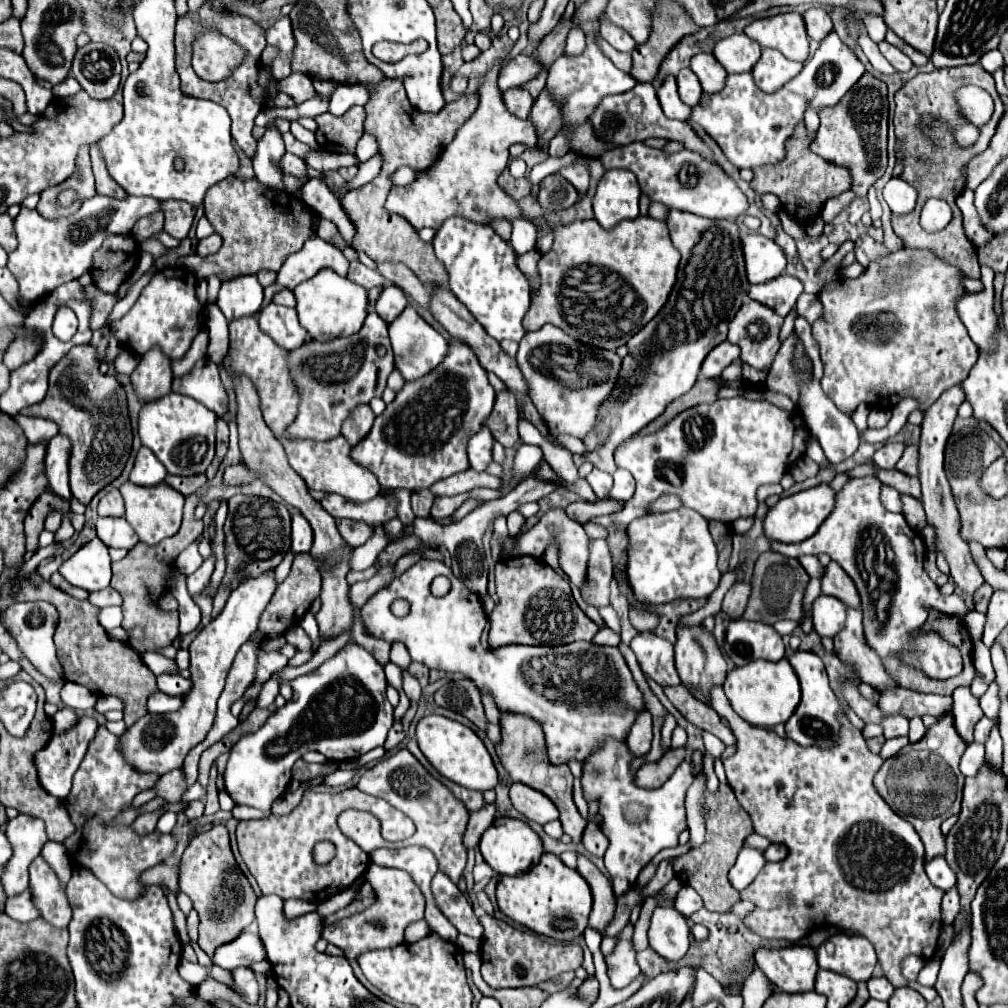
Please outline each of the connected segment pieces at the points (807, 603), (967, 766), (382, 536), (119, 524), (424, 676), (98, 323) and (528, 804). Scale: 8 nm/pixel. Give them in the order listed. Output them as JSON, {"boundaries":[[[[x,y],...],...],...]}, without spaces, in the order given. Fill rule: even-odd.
{"boundaries":[[[[812,577],[810,583],[808,583],[808,587],[806,587],[806,595],[804,595],[804,609],[806,611],[810,611],[812,599],[816,599],[818,593],[820,593],[820,579],[818,577]]],[[[970,743],[962,755],[962,761],[960,761],[960,771],[967,776],[975,776],[978,773],[978,769],[982,767],[984,763],[984,745],[980,743]]],[[[379,525],[374,529],[374,535],[370,537],[370,541],[366,541],[364,545],[356,547],[352,557],[350,557],[350,569],[352,571],[364,571],[368,567],[372,567],[376,563],[376,557],[384,551],[384,547],[388,545],[388,538],[384,528]]],[[[100,517],[96,521],[98,537],[108,545],[108,547],[122,547],[122,549],[132,549],[138,543],[136,531],[128,525],[126,519],[116,519],[116,517]]],[[[410,663],[410,667],[408,667],[408,671],[420,681],[420,685],[422,687],[426,687],[428,685],[428,675],[430,675],[430,669],[426,667],[426,665],[422,665],[422,663]]],[[[86,285],[84,287],[84,295],[90,301],[92,307],[92,315],[90,315],[90,329],[102,329],[106,323],[108,313],[112,311],[114,303],[116,303],[116,295],[106,295],[102,291],[98,291],[94,285]]],[[[512,783],[510,801],[512,801],[514,809],[520,811],[526,819],[536,821],[540,825],[544,825],[552,819],[558,819],[558,809],[554,807],[554,803],[546,795],[530,789],[524,783]]]]}

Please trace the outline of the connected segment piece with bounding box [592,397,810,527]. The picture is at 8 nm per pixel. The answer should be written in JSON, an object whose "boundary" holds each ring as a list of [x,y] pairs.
{"boundary":[[[742,397],[718,399],[710,405],[696,405],[692,409],[686,409],[682,415],[674,417],[674,421],[662,427],[662,431],[656,431],[654,435],[648,437],[634,435],[618,447],[614,455],[616,465],[632,473],[632,477],[636,479],[636,493],[620,513],[592,521],[604,527],[608,527],[610,523],[618,523],[620,527],[626,527],[630,521],[648,515],[650,505],[660,495],[678,495],[684,507],[698,511],[708,521],[714,519],[730,525],[740,517],[754,517],[758,505],[756,489],[764,483],[780,483],[784,471],[788,471],[794,459],[806,453],[808,441],[810,441],[810,433],[798,411],[784,411],[766,401],[748,401]]]}

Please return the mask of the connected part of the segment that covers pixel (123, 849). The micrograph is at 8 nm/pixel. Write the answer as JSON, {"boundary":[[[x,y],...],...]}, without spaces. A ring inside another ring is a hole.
{"boundary":[[[98,727],[90,751],[72,781],[72,791],[62,800],[76,831],[64,841],[64,847],[76,865],[90,869],[116,897],[120,899],[138,899],[144,893],[140,875],[164,863],[176,849],[176,839],[170,833],[152,831],[148,835],[138,835],[130,825],[114,825],[112,819],[132,805],[132,799],[146,789],[152,789],[160,775],[144,773],[134,769],[122,755],[122,737],[112,735],[106,727]]]}

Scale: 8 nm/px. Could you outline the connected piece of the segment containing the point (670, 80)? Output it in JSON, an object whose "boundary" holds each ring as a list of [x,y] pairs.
{"boundary":[[[666,77],[664,85],[658,89],[658,99],[660,99],[660,105],[662,105],[664,113],[670,119],[690,121],[692,109],[688,105],[684,105],[682,99],[678,97],[678,89],[676,89],[676,79],[674,77]]]}

